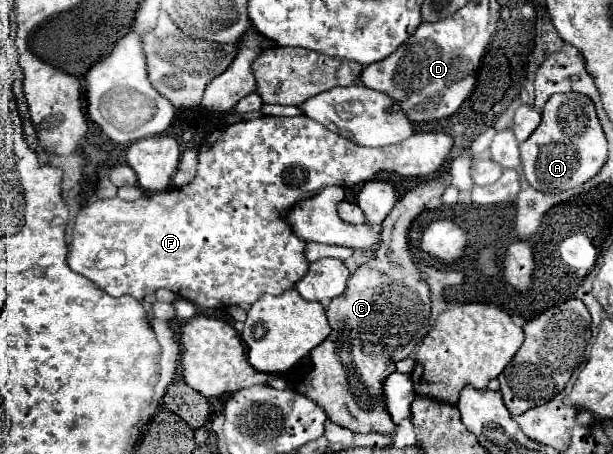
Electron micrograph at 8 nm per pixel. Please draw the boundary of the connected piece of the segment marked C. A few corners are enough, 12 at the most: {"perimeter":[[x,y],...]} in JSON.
{"perimeter":[[452,176],[408,190],[378,254],[326,308],[298,390],[334,424],[390,434],[382,384],[430,332],[408,230]]}

